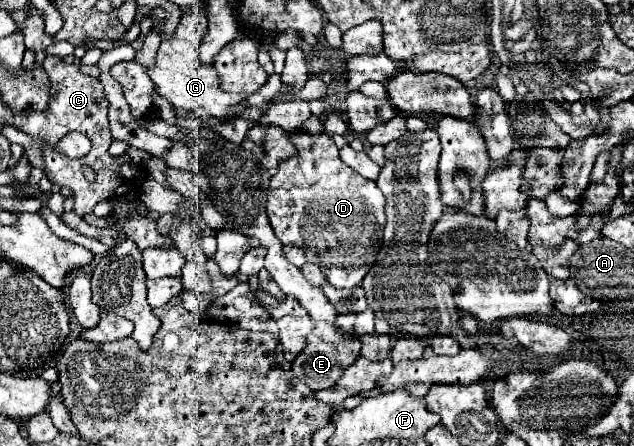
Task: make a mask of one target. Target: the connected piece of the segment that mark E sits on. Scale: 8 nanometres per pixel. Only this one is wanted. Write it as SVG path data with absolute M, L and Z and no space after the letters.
M321 323L307 337L307 347L303 349L301 355L295 357L291 371L297 379L301 379L313 391L329 389L337 383L337 379L343 375L343 371L349 365L353 365L353 361L359 357L359 347L361 347L361 343L357 339L343 339L343 335L339 335L339 331L335 331L335 327Z

